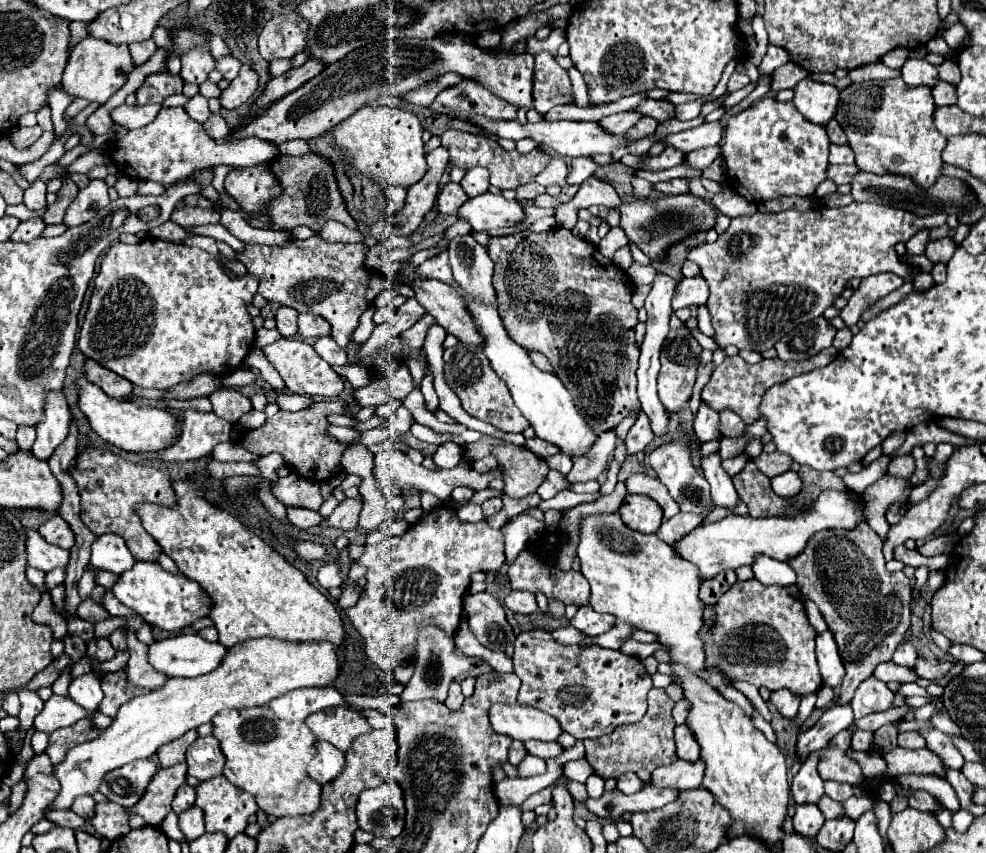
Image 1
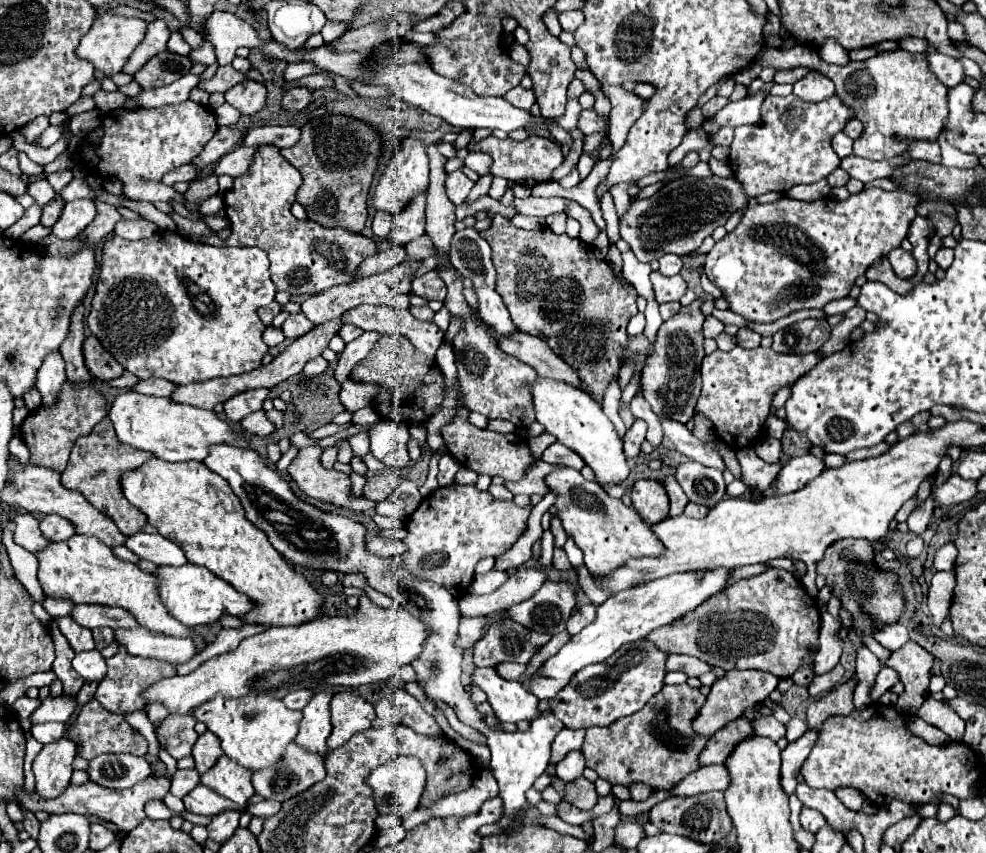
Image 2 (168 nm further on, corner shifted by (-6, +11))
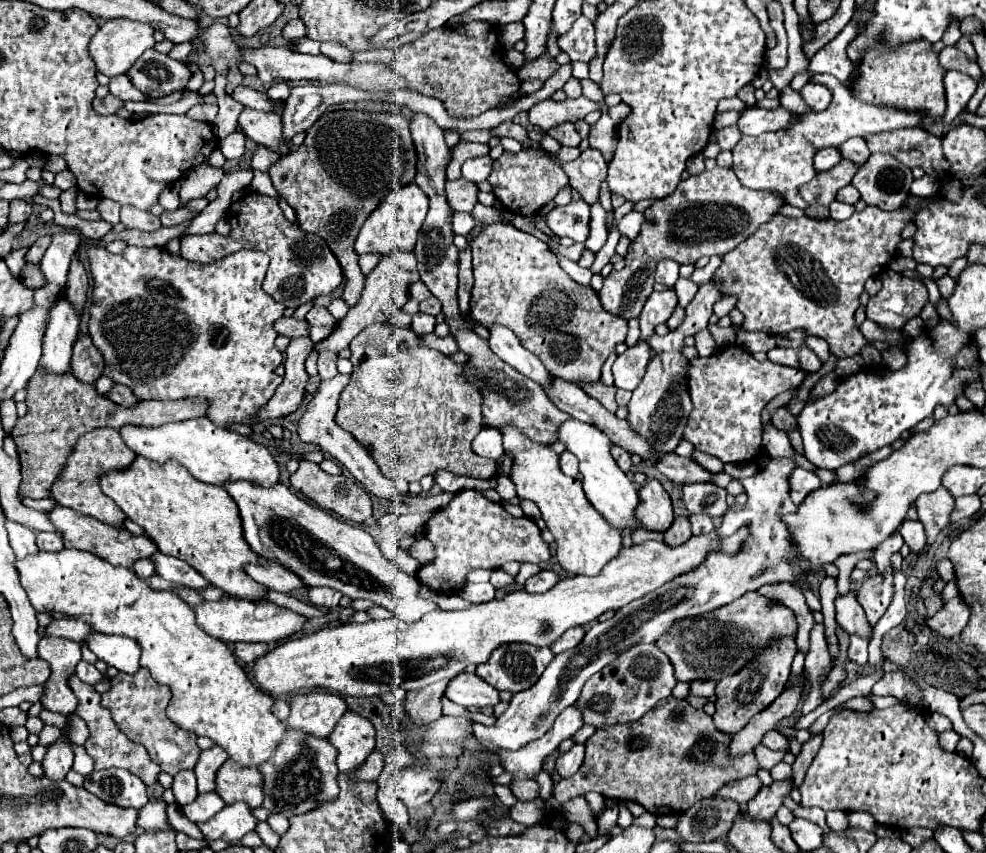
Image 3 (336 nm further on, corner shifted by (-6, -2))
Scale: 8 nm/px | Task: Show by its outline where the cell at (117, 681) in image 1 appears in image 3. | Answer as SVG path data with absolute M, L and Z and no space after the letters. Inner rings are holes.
M139 669L137 673L119 673L111 679L111 689L101 695L101 705L107 707L113 715L117 727L135 743L141 743L151 759L159 763L159 767L169 773L177 775L181 769L193 769L201 749L197 747L197 735L179 729L171 719L165 715L165 707L169 703L169 687L159 685L151 679L147 669Z

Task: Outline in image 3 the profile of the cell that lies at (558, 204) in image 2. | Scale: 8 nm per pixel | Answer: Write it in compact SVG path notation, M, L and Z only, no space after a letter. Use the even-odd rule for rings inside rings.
M571 201L565 207L557 207L547 213L547 225L559 237L569 237L573 241L587 241L587 231L591 223L589 205L581 201Z

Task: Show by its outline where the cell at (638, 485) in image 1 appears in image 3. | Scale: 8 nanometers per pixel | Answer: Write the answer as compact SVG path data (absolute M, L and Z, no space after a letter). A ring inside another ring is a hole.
M675 517L673 525L665 531L665 543L669 547L679 547L683 545L687 539L691 537L691 525L689 525L689 519L687 517Z

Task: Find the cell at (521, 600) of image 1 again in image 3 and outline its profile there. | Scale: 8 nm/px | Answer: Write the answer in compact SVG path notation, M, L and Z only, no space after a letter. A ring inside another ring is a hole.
M541 571L525 581L525 591L529 593L545 593L559 583L559 575L555 571Z

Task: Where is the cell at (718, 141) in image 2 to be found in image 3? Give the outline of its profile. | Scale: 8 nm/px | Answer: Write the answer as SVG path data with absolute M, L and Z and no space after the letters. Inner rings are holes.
M733 123L733 125L729 125L729 127L721 129L721 131L717 131L717 145L721 149L733 149L739 139L741 139L741 131L739 131L737 123Z

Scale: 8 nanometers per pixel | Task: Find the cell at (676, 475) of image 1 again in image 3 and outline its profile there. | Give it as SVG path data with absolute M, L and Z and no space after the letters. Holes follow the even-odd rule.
M691 483L683 487L683 503L689 513L707 513L721 517L727 511L727 491L711 483Z

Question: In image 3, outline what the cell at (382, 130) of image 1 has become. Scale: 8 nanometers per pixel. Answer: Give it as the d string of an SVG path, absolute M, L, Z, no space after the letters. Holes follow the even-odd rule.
M415 183L401 187L399 191L393 191L391 195L387 195L387 199L363 223L359 237L355 241L357 255L377 253L377 255L385 257L395 251L413 251L417 233L419 233L419 229L425 221L425 215L427 215L427 207L429 207L429 199Z

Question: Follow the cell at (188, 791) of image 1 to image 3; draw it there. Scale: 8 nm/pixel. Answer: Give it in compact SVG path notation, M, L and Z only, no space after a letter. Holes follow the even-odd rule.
M179 771L173 777L173 795L179 805L191 803L199 793L197 793L197 783L195 783L195 773L191 771Z

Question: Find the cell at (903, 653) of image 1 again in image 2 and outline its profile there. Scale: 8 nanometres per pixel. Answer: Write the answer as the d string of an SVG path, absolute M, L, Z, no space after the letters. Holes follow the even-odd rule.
M893 624L893 626L887 626L883 630L877 630L875 640L881 646L885 646L887 650L895 652L895 650L899 650L899 648L903 648L907 644L909 632L907 632L907 628L903 624Z

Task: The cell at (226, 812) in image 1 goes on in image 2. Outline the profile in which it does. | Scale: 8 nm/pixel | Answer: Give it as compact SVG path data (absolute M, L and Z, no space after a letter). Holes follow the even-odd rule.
M221 756L217 764L201 776L201 784L235 802L239 808L245 808L249 798L255 794L251 772L237 762L231 762L227 756Z

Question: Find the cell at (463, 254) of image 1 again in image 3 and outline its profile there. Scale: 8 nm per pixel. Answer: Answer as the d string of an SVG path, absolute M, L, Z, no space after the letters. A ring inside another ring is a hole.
M493 325L489 331L491 331L489 347L497 357L501 357L511 367L519 369L525 377L529 377L537 385L541 385L541 387L551 385L551 379L553 379L551 373L543 367L543 363L531 351L527 351L519 343L519 339L507 327L495 327Z

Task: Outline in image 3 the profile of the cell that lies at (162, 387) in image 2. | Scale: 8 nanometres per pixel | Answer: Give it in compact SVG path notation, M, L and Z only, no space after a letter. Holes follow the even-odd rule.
M115 383L113 385L113 389L105 395L107 399L111 399L111 401L115 401L117 405L123 405L123 407L131 407L131 405L135 405L139 399L131 393L131 389L129 387L125 387L125 385L119 385L119 383Z

